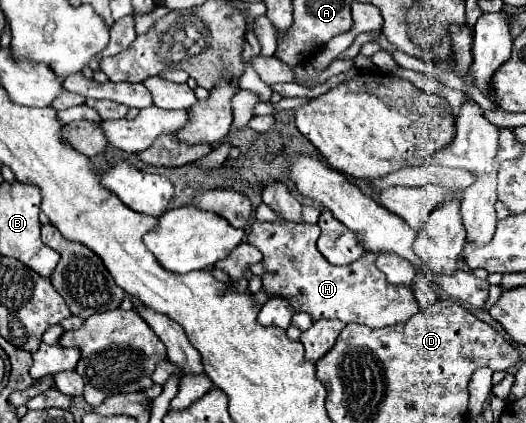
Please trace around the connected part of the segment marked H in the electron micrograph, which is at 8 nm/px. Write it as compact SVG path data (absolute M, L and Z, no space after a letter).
M253 221L251 231L247 235L247 241L257 247L263 253L263 291L267 297L285 297L291 301L293 311L305 311L317 319L341 319L343 323L363 323L369 327L387 327L395 323L405 323L409 317L413 317L419 307L417 301L411 293L409 287L403 285L391 285L387 283L385 275L375 267L375 253L365 253L361 259L357 259L353 265L333 265L321 257L317 249L317 237L319 237L319 227L317 225L305 225L305 223L263 223L263 221Z

